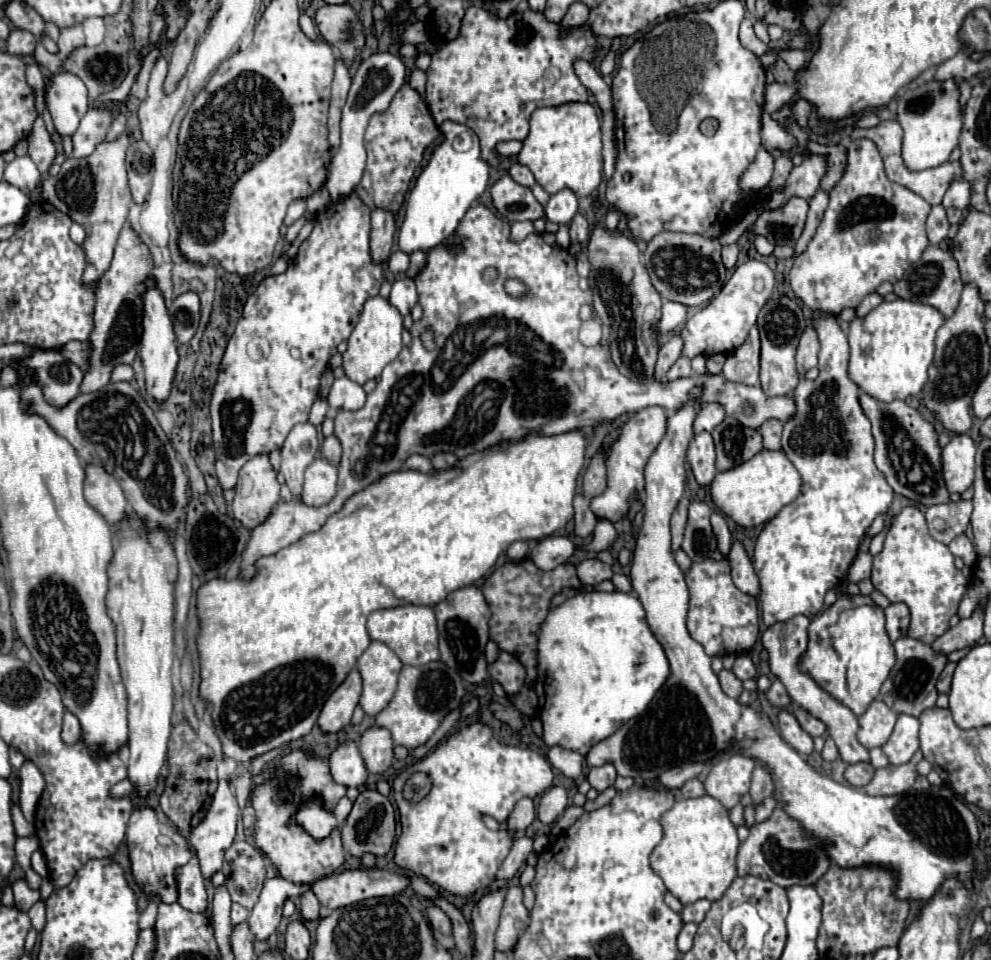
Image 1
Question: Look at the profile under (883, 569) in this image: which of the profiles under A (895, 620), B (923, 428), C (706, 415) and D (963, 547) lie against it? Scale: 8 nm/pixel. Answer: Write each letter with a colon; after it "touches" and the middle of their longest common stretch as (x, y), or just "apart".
A: touches (908, 611)
B: touches (917, 505)
C: apart
D: touches (951, 551)

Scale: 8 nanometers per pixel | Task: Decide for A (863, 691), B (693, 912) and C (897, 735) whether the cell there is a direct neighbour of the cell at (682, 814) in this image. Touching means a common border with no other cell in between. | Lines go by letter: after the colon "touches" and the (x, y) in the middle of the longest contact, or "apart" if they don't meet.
A: apart
B: touches (698, 900)
C: apart

